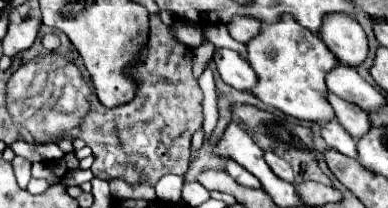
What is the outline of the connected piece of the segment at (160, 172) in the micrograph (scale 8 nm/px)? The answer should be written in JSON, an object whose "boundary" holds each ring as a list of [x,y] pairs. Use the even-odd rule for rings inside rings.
{"boundary":[[[151,16],[149,44],[139,62],[129,70],[139,80],[135,100],[127,106],[105,110],[93,96],[87,112],[89,116],[85,116],[83,122],[73,130],[73,136],[85,140],[85,144],[93,150],[95,164],[91,170],[97,178],[123,178],[131,184],[145,182],[155,186],[165,174],[183,176],[187,172],[191,158],[191,136],[203,124],[203,94],[193,78],[191,62],[193,52],[173,40],[169,28],[159,16]],[[149,104],[153,118],[147,116]]]}

